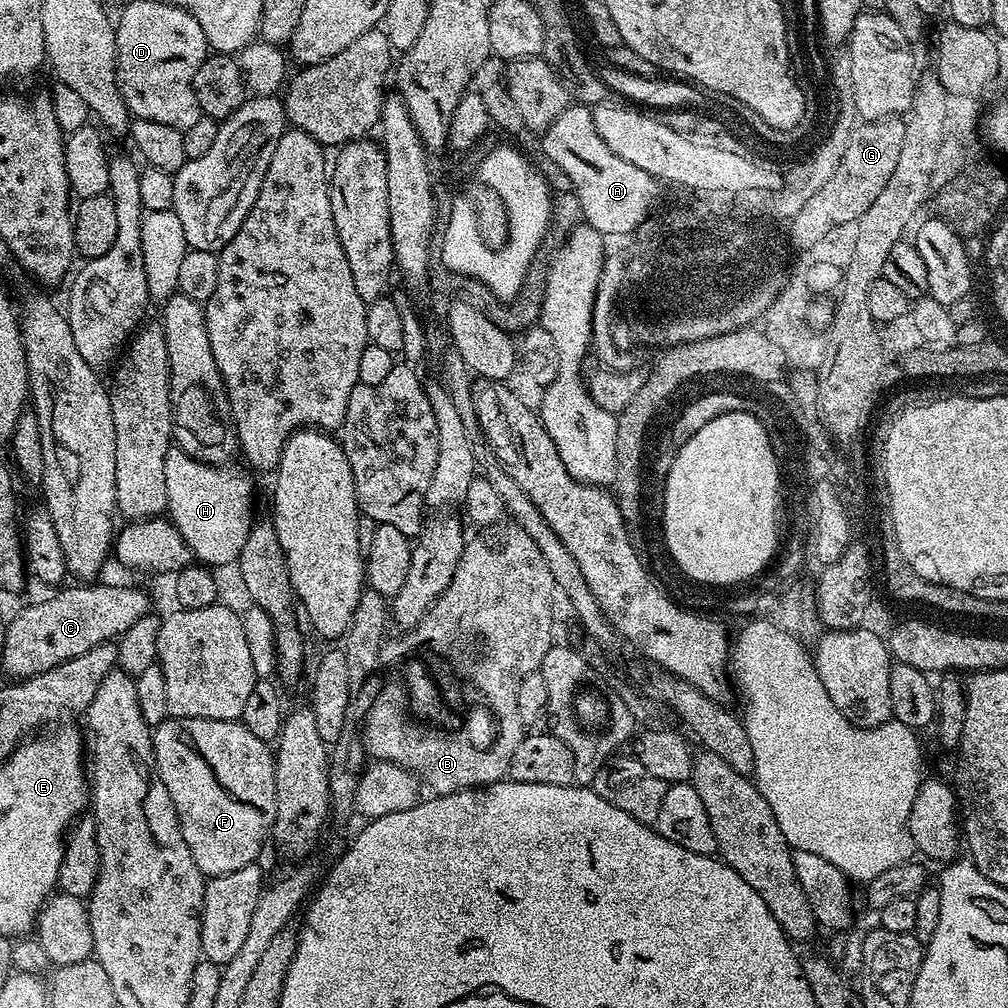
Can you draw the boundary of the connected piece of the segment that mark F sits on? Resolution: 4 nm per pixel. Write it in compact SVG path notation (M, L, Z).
M169 718L155 725L152 733L152 749L156 755L156 772L162 778L166 790L176 807L176 814L180 817L182 838L186 838L186 846L198 866L198 870L205 877L230 874L234 870L242 870L242 866L257 863L260 851L264 848L264 839L269 839L272 825L276 822L276 757L273 749L262 738L254 738L250 730L240 720L207 720L206 718Z

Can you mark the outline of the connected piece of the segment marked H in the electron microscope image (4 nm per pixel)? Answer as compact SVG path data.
M175 446L165 456L164 474L169 519L183 536L193 557L212 568L233 565L254 523L251 482L232 466L204 464L190 459Z

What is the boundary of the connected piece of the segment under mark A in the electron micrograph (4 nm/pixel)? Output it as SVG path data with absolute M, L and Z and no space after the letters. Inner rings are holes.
M569 103L568 108L562 110L558 118L554 118L554 122L543 132L539 140L541 150L564 171L565 178L572 183L572 188L576 191L576 200L584 211L583 219L594 230L598 230L601 236L624 238L635 233L644 224L642 222L647 218L648 211L655 206L656 199L660 196L661 181L646 174L646 170L638 170L638 166L626 162L626 158L618 158L618 154L614 154L614 150L610 150L610 146L602 142L602 134L598 134L594 126L592 108L589 105Z

